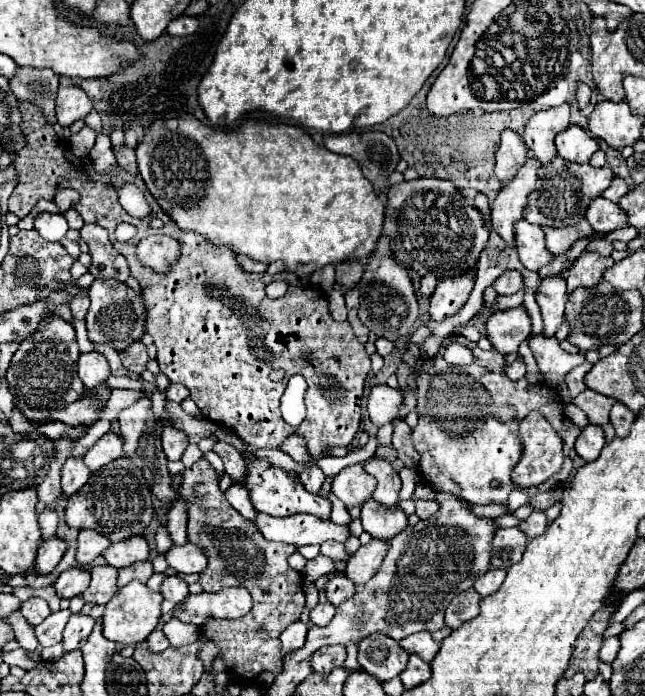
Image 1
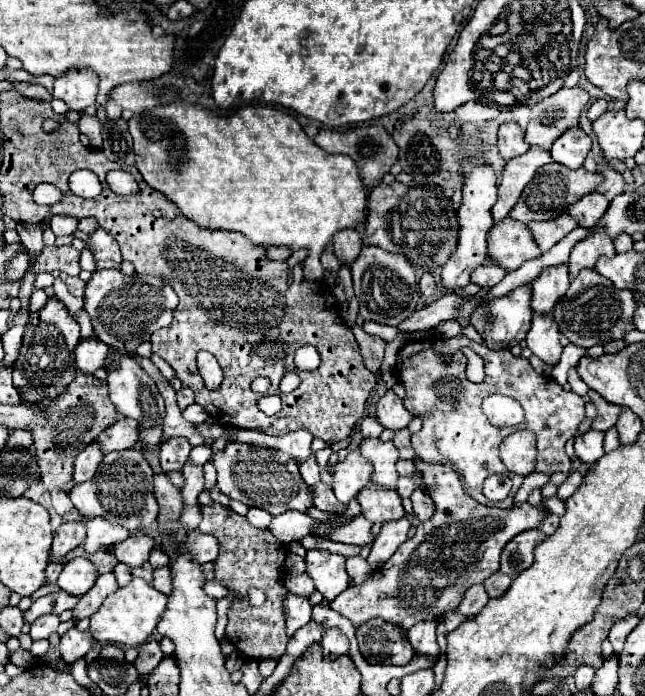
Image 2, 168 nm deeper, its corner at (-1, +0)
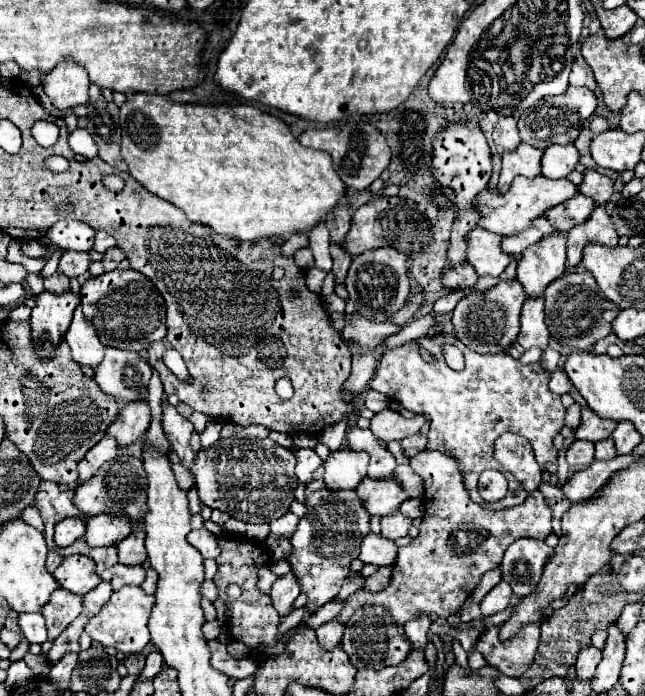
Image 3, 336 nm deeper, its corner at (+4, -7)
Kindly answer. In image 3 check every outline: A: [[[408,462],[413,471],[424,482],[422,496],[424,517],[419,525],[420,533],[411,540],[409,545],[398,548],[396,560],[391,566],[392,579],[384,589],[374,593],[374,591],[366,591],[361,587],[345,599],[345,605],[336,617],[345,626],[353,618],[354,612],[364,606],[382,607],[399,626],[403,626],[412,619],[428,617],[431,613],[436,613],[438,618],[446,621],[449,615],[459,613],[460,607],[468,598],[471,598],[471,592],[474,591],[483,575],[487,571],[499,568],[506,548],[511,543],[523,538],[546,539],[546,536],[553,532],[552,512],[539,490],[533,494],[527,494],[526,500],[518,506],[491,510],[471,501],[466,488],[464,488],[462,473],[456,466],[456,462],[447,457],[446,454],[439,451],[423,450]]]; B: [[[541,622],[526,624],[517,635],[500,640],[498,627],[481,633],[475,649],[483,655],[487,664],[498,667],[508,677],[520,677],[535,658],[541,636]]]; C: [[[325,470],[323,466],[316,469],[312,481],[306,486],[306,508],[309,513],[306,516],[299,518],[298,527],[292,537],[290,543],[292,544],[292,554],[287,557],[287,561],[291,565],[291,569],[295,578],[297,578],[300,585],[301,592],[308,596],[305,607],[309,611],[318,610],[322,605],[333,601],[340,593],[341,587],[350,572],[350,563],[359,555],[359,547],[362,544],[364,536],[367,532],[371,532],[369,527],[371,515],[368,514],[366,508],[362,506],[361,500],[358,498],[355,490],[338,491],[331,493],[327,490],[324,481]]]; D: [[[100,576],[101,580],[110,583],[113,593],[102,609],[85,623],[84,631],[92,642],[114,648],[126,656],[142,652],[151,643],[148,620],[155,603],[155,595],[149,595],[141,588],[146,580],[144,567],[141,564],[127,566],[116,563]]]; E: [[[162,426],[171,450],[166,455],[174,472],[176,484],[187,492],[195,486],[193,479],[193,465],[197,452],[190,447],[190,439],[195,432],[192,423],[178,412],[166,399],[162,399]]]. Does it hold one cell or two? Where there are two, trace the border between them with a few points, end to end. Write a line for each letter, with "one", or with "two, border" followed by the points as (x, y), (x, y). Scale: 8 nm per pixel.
A: one
B: one
C: one
D: two, border (140, 586), (125, 585), (113, 592)
E: two, border (171, 450), (177, 455), (181, 464), (191, 472)

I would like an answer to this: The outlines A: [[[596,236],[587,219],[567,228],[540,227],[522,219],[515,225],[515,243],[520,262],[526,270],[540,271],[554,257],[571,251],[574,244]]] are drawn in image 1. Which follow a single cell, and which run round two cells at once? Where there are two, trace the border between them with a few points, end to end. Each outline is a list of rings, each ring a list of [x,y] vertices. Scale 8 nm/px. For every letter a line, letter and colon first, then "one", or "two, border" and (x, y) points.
A: two, border (543, 227), (545, 247), (554, 256)

